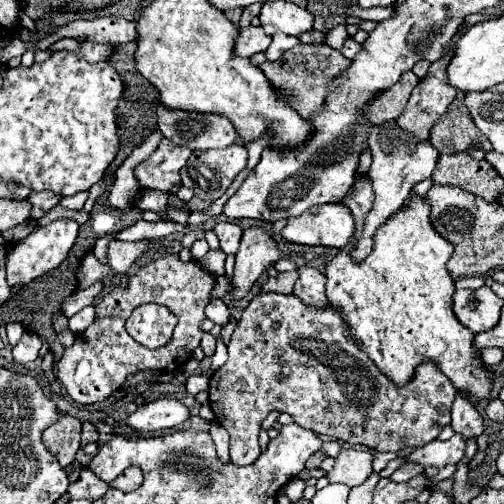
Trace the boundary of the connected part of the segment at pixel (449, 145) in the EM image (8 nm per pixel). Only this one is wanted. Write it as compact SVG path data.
M456 93L456 99L452 101L452 105L448 105L446 113L432 125L428 137L430 143L440 153L460 153L466 149L490 151L490 141L476 129L462 101L464 93Z

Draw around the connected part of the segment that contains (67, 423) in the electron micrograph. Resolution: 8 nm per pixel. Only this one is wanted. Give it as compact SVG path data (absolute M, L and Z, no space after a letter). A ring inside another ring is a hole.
M64 413L52 427L44 431L44 445L56 455L62 467L68 467L80 449L80 429L82 423L76 417Z

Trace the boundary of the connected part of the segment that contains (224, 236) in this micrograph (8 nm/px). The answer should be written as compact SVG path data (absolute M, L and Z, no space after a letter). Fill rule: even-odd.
M216 223L212 231L220 239L220 249L226 255L236 255L238 243L240 243L240 237L242 237L242 229L234 223Z

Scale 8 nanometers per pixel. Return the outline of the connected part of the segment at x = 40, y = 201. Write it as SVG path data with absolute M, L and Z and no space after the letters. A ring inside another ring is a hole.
M38 191L38 193L32 193L28 197L28 201L32 203L32 219L40 219L44 217L50 209L54 209L58 203L60 203L60 195L52 193L52 191Z

